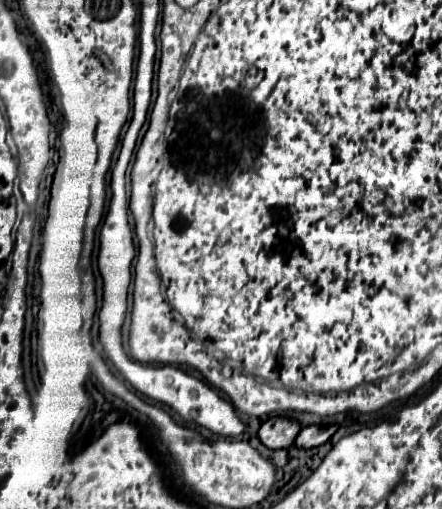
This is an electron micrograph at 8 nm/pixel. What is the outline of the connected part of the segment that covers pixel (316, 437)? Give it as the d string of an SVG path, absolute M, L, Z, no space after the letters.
M311 425L311 427L303 427L301 433L295 439L297 447L303 449L311 449L311 447L319 447L325 441L329 441L329 437L337 431L337 425Z

